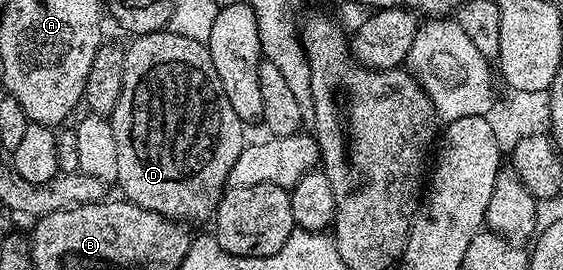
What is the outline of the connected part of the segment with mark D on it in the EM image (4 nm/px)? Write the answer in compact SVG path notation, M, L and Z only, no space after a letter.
M170 29L154 31L148 35L141 35L130 40L131 44L126 44L125 50L125 85L121 89L121 97L117 101L115 111L109 117L113 137L117 137L117 187L120 187L122 198L129 203L136 203L141 209L149 209L161 213L170 219L186 221L194 225L202 219L210 220L215 214L216 207L219 206L219 199L222 197L227 187L227 178L233 169L233 161L243 152L245 138L243 130L245 124L242 119L233 113L233 105L229 105L229 97L225 97L225 89L221 85L221 77L217 77L217 69L213 69L213 61L206 43L199 43L196 39L181 37L177 32Z

